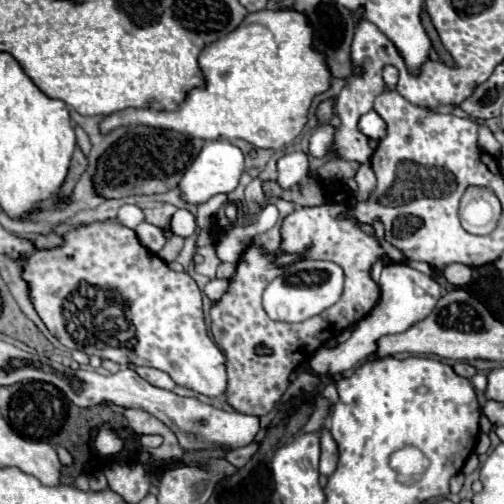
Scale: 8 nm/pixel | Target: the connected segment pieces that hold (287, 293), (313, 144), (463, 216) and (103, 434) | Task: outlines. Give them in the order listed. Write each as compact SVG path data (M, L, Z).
M302 260L286 270L286 274L274 278L264 290L264 310L272 320L282 322L304 322L332 304L338 302L342 294L344 272L334 262L324 260Z
M318 126L310 138L310 150L312 156L328 156L334 142L334 128L332 126Z
M468 188L460 202L460 222L470 234L490 234L500 218L500 202L488 188Z
M104 424L100 426L100 432L96 436L96 442L94 442L96 450L104 456L110 456L110 454L116 454L122 450L122 440L112 432L110 424Z

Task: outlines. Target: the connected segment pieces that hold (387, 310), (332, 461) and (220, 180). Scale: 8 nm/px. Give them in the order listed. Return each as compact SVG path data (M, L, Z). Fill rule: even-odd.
M406 264L384 266L378 284L380 284L380 302L366 318L358 322L352 336L346 342L338 342L336 346L322 346L316 350L314 358L310 360L310 366L316 374L340 374L354 368L376 350L378 338L408 330L414 322L426 318L434 310L436 302L440 300L440 284L432 276L412 270Z
M328 428L321 429L320 447L319 472L324 476L330 476L338 464L338 448Z
M226 140L206 142L202 152L198 154L198 158L192 162L192 166L186 170L184 178L180 180L182 200L188 204L194 204L194 206L200 206L216 194L230 194L236 190L242 172L244 172L244 154L240 148L236 148L232 142L226 142Z

